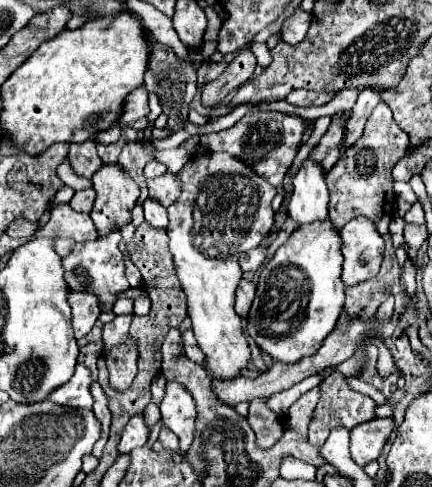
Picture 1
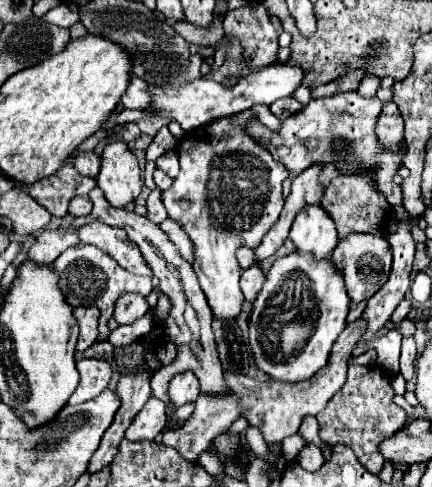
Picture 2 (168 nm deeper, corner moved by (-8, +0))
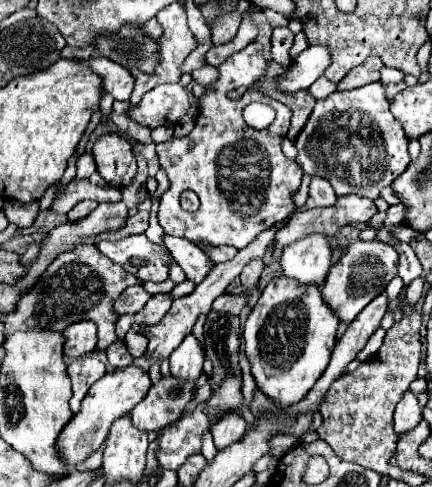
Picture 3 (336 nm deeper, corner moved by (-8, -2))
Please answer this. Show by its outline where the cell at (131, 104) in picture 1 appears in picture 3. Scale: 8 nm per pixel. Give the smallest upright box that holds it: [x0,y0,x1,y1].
[88,56,134,100]

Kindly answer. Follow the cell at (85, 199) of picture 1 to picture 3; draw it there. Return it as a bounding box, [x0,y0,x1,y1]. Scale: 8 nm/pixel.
[68,200,96,222]

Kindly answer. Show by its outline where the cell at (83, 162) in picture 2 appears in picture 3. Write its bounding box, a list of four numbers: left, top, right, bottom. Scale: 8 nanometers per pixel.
[76,154,96,178]

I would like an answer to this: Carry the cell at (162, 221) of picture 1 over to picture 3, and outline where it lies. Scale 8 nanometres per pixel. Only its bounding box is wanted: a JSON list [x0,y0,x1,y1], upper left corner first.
[164,234,214,284]

